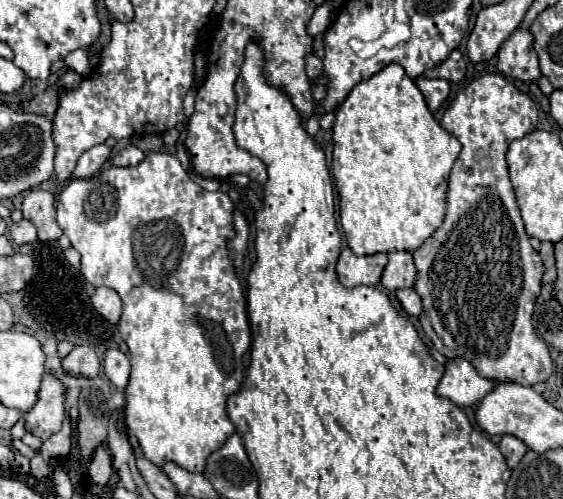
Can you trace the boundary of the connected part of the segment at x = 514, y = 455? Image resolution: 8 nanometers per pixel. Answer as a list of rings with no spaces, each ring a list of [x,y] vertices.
[[[504,435],[498,447],[500,447],[500,453],[504,455],[510,469],[514,469],[520,463],[520,459],[524,457],[524,453],[528,451],[528,447],[520,439],[516,439],[512,435]]]

